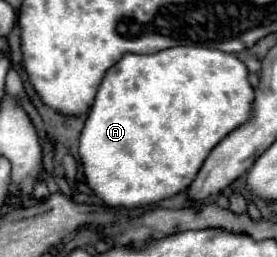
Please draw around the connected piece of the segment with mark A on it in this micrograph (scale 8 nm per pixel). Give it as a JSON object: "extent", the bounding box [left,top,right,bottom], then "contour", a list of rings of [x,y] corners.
{"extent":[80,46,254,208],"contour":[[[174,46],[156,54],[148,54],[148,56],[140,56],[140,54],[126,54],[116,66],[112,66],[108,70],[108,74],[104,76],[94,106],[90,108],[90,114],[86,118],[84,130],[80,134],[80,158],[82,158],[82,166],[84,166],[84,174],[86,180],[90,184],[90,188],[94,190],[94,194],[104,200],[106,206],[118,208],[136,208],[136,206],[148,206],[154,202],[160,202],[164,198],[170,198],[182,190],[186,190],[192,180],[196,178],[202,162],[206,160],[206,156],[210,154],[210,150],[224,138],[228,136],[232,130],[236,130],[238,126],[250,122],[252,118],[252,104],[254,104],[254,88],[248,80],[248,68],[242,60],[238,60],[234,54],[226,54],[222,50],[214,50],[214,48],[202,48],[202,46]]]}

